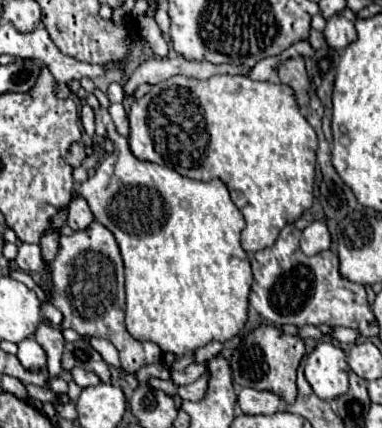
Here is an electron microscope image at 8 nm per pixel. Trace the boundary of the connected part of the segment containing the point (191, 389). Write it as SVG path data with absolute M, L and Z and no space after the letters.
M205 374L205 376L197 378L195 382L191 382L191 384L187 384L187 386L179 386L177 394L179 394L183 400L197 402L197 400L201 400L201 398L205 396L205 392L207 392L207 382L209 382L209 378L207 378L207 374Z

